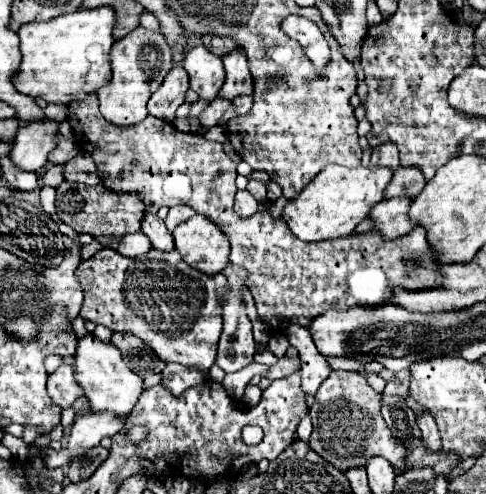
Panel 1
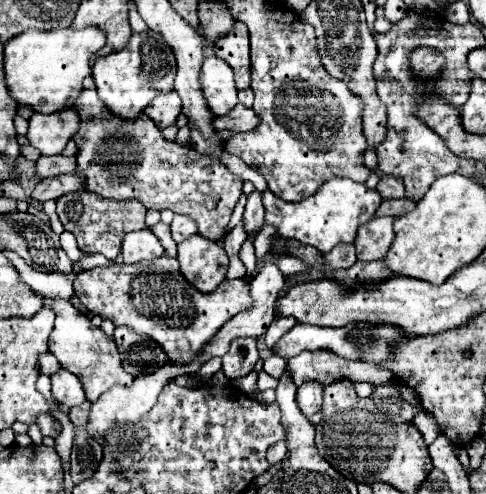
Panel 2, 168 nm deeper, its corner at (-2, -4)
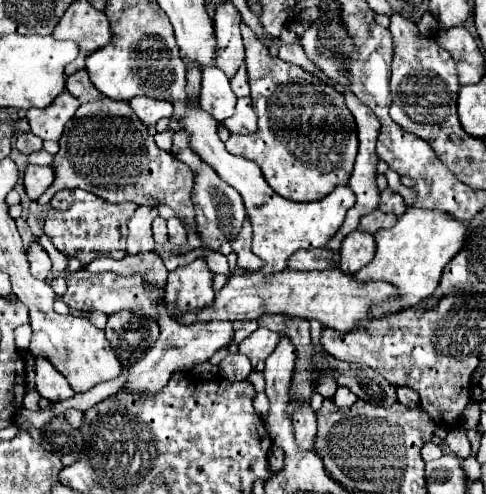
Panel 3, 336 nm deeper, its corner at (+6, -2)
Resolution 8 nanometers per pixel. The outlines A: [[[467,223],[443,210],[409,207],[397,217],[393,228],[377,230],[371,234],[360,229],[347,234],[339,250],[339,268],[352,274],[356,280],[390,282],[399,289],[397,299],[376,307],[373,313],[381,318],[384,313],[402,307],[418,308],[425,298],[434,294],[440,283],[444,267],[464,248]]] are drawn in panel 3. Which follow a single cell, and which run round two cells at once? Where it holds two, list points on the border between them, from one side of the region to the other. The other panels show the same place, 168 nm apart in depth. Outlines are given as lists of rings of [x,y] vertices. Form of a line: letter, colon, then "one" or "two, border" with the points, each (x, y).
A: two, border (374, 234), (375, 251), (372, 259), (352, 274)

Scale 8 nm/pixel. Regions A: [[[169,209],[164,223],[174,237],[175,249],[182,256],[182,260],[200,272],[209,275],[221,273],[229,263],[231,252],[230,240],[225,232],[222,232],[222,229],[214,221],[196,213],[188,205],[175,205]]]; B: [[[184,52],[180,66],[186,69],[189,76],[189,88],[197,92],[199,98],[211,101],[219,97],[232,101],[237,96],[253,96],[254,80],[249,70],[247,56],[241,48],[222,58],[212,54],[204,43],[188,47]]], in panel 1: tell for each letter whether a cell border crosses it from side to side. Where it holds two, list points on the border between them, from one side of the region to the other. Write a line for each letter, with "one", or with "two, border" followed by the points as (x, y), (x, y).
A: two, border (196, 213), (182, 221), (172, 232)
B: two, border (222, 58), (224, 78), (218, 88), (218, 96)

